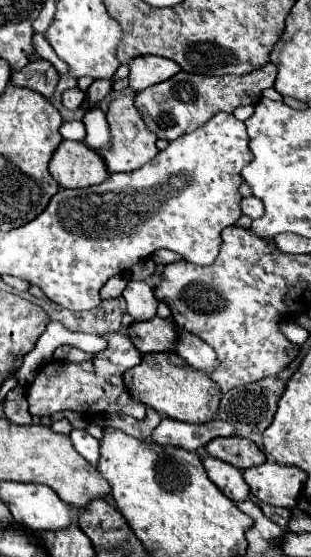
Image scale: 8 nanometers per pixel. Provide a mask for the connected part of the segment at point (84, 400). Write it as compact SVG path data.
M125 331L117 333L105 333L103 339L107 341L107 349L95 353L93 359L81 361L81 363L59 363L51 361L35 375L33 383L27 387L27 401L29 401L29 413L31 415L53 415L57 411L79 411L79 413L123 413L123 409L133 409L137 419L145 419L145 405L135 403L127 393L127 387L123 383L123 373L135 365L141 363L141 353L133 347L131 337Z

